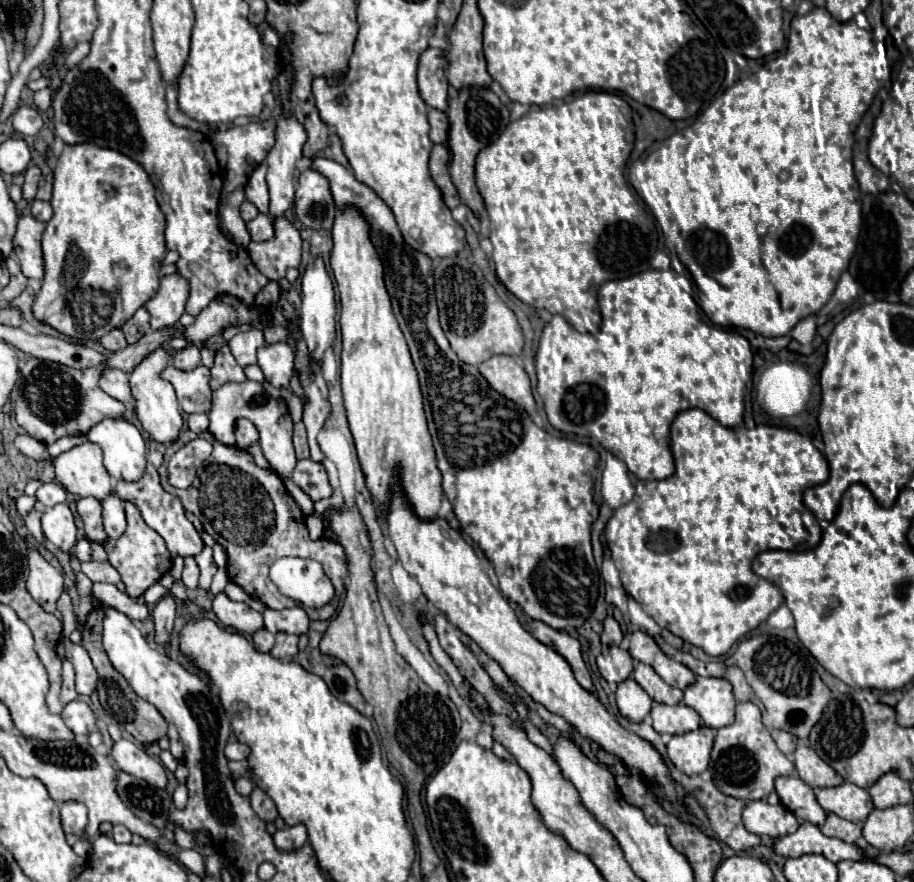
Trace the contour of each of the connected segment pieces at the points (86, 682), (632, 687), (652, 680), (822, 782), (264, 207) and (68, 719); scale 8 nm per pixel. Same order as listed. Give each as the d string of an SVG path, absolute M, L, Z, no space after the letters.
M66 642L66 658L74 664L74 670L76 670L76 692L78 694L94 694L96 692L96 686L98 686L98 672L88 656L88 652L84 652L84 648L80 644L74 644L74 642Z
M628 678L618 684L616 704L624 718L628 718L630 722L642 722L652 708L652 698L632 678Z
M638 662L632 672L632 678L654 698L655 702L676 705L683 699L683 691L666 684L648 664Z
M798 746L794 752L794 764L798 776L812 788L824 788L824 786L840 786L844 780L840 774L836 774L812 748Z
M260 164L252 172L246 184L246 200L250 200L262 214L268 214L268 186L266 186L266 164Z
M82 700L66 704L62 710L62 720L76 736L88 736L90 732L96 730L96 716L92 708Z

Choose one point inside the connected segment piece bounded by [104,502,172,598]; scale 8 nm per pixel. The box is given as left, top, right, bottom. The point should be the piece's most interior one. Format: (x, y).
(139, 555)

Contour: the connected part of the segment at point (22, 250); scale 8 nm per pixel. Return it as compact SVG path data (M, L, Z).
M20 216L18 232L14 236L14 254L20 260L22 272L28 278L44 278L44 256L42 256L42 234L46 224L34 216Z

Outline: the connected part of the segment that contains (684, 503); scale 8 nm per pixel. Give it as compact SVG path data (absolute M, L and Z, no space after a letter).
M698 408L680 412L670 426L670 436L672 436L672 454L674 454L675 464L672 478L660 481L638 481L635 484L635 494L631 502L619 507L618 510L614 510L608 524L606 524L604 538L606 538L606 544L612 552L612 560L620 572L620 580L622 580L624 590L642 606L642 610L648 616L652 616L656 620L656 624L660 624L662 628L668 628L672 634L680 636L684 642L690 642L692 646L702 648L708 656L724 656L738 642L738 638L742 638L744 634L754 630L760 622L764 622L784 600L782 592L772 582L760 580L760 576L756 576L750 570L752 558L764 550L806 552L806 550L816 548L816 544L820 540L818 534L822 534L822 528L820 528L816 516L812 512L806 512L806 506L802 508L802 494L808 488L808 484L810 486L814 484L812 478L818 478L818 484L828 480L828 462L814 448L812 440L798 434L796 430L767 424L757 425L753 429L724 428L720 422L712 420L712 416L708 416L704 410L698 410Z

